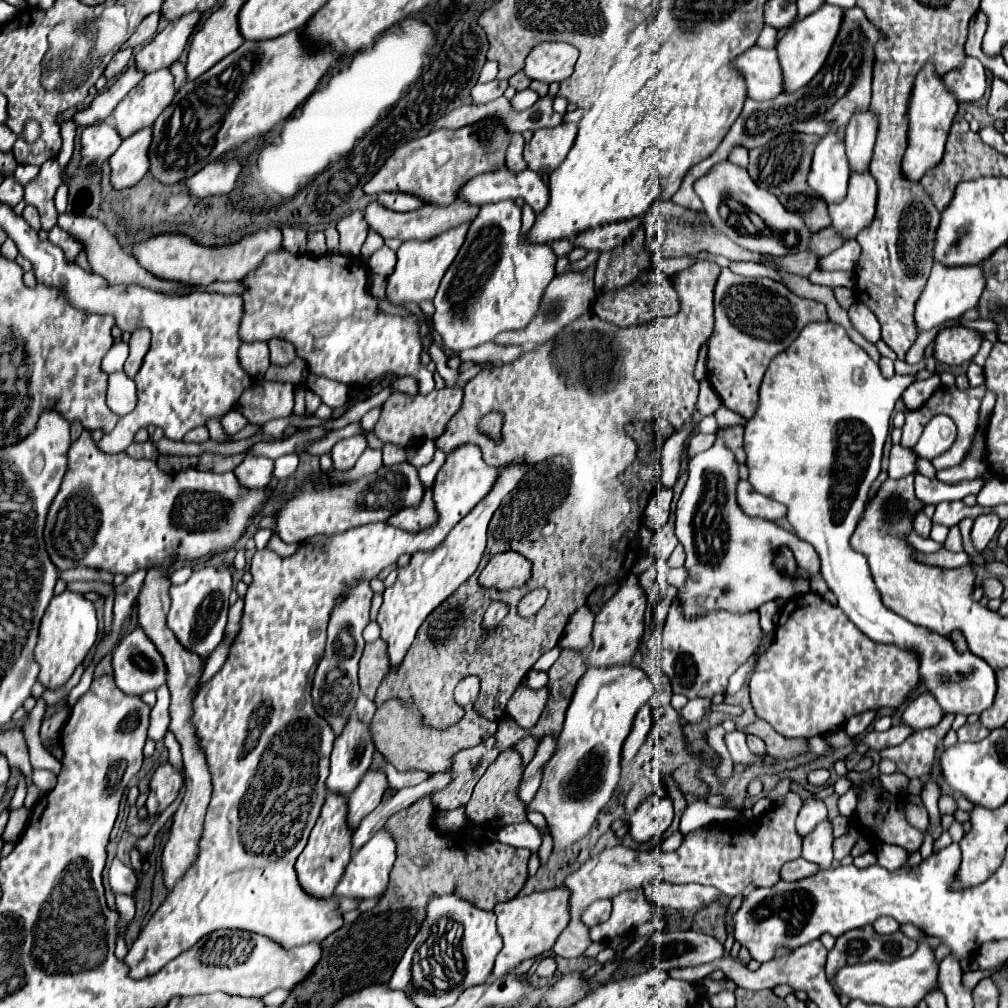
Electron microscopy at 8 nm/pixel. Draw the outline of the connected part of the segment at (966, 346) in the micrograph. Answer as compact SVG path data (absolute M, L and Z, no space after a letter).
M946 326L934 338L936 362L958 366L972 360L980 348L980 334L964 326Z

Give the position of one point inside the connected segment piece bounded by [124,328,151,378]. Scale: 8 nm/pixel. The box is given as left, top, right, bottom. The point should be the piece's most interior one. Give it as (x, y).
(140, 339)

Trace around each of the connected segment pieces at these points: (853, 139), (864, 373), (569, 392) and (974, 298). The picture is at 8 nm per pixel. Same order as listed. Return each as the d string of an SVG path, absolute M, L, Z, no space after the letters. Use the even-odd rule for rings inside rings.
M856 112L846 128L846 156L852 172L864 174L870 168L876 140L876 116L872 112Z
M812 322L800 332L800 336L768 366L762 386L758 408L744 426L744 452L748 466L748 482L756 492L770 496L772 500L788 508L788 522L796 534L810 542L822 560L822 576L828 588L836 594L838 606L846 616L874 642L894 644L902 650L918 654L920 682L928 694L932 694L944 712L952 714L982 714L996 694L996 672L986 660L974 656L970 650L956 650L950 636L936 634L924 626L916 626L904 620L890 608L884 608L880 594L876 592L870 576L866 556L850 548L850 536L866 506L872 482L880 474L880 458L886 436L890 432L890 416L896 400L914 382L914 376L892 376L884 378L878 364L850 340L840 324Z
M704 260L674 274L672 284L680 298L680 312L672 318L660 318L658 322L642 326L618 328L610 322L600 320L598 316L594 316L594 312L584 312L578 320L570 322L548 342L530 352L524 352L518 360L476 374L464 386L462 406L448 422L444 434L436 440L436 446L444 452L450 452L460 444L474 442L482 448L486 464L504 466L514 460L524 460L524 464L532 468L550 456L564 454L564 430L590 430L586 432L586 436L578 436L574 452L582 450L582 460L598 458L588 460L590 464L600 464L602 458L608 458L610 480L616 478L636 458L636 442L624 432L626 424L632 424L636 420L658 418L668 420L674 430L682 430L692 424L692 416L696 412L698 402L698 380L694 378L694 364L700 346L710 338L714 328L714 286L720 276L720 270L722 268L716 262ZM490 412L500 412L504 416L500 440L486 436L478 428L478 422Z
M934 264L932 274L926 282L926 288L922 290L922 294L916 302L914 322L916 322L918 332L938 328L938 326L946 324L950 320L958 320L964 312L976 308L982 290L984 290L984 276L982 276L982 270L980 270L980 264L956 266L956 268Z

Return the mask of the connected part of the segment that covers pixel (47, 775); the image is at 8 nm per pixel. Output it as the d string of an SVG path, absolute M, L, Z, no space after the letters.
M35 770L33 771L32 782L40 792L50 792L56 784L56 776L53 772L49 770L39 770L35 775Z

